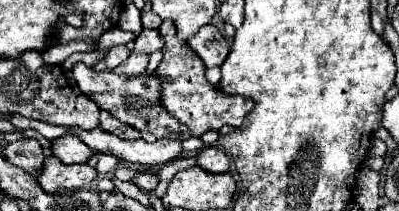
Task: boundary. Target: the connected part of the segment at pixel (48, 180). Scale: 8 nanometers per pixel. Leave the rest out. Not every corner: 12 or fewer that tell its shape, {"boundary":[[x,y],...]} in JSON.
{"boundary":[[47,159],[39,185],[47,193],[87,187],[97,179],[91,165]]}

